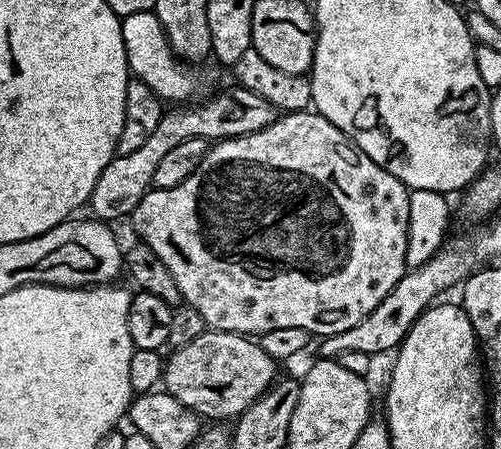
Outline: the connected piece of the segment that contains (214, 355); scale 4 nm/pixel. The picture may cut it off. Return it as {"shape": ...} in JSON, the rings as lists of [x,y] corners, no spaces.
{"shape":[[[212,329],[197,335],[191,341],[186,341],[172,353],[175,354],[166,358],[163,371],[162,384],[165,386],[166,392],[171,393],[173,399],[180,401],[186,409],[192,409],[194,413],[199,414],[200,418],[210,419],[215,423],[226,422],[228,420],[226,417],[238,419],[258,397],[263,396],[277,381],[277,376],[275,377],[277,362],[269,355],[265,355],[258,340],[242,333],[226,333],[220,329]]]}

